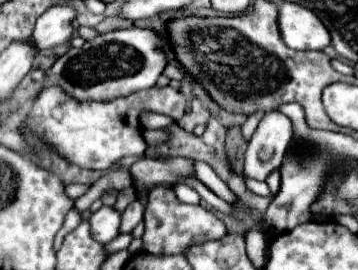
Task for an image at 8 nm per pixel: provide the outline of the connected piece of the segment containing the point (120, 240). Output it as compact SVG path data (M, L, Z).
M122 233L122 235L118 235L112 243L108 243L106 247L114 253L114 251L120 251L120 249L126 249L128 245L130 245L130 241L132 241L134 237L132 237L132 233Z

